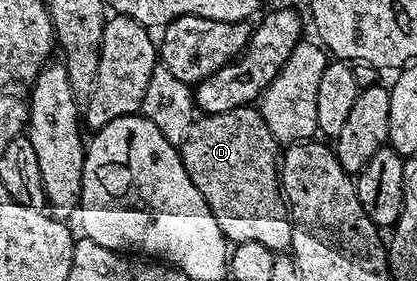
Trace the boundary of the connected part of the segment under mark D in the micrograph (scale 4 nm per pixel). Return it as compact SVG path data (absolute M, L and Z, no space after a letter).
M257 108L199 116L182 141L180 152L188 179L196 183L196 191L208 203L227 242L264 243L275 251L291 248L294 222L282 196L280 142L268 131L268 123Z

